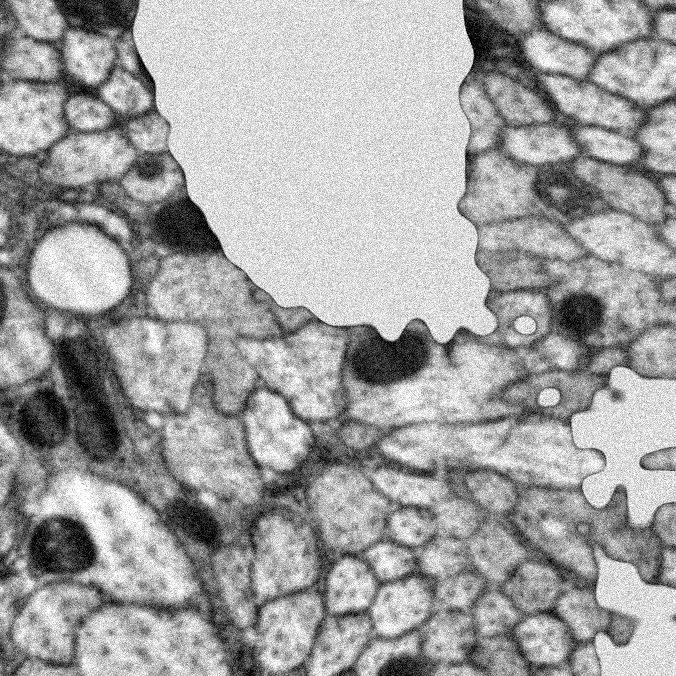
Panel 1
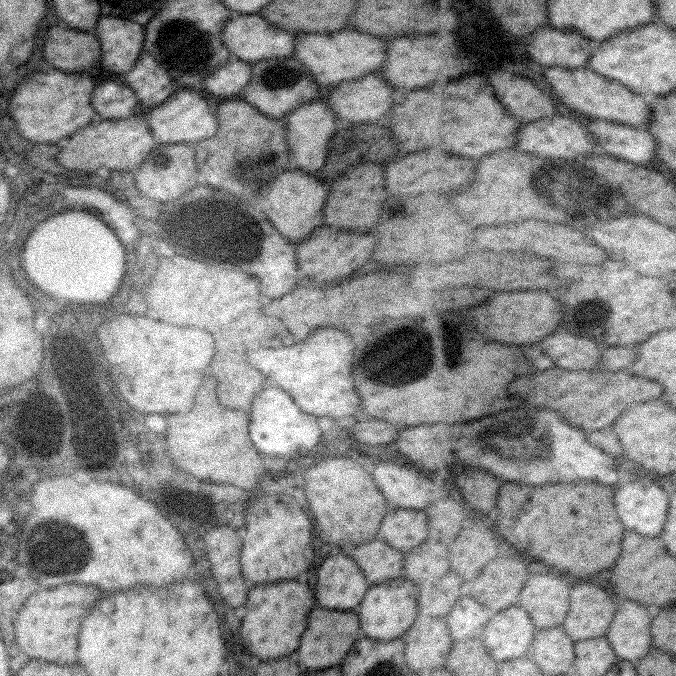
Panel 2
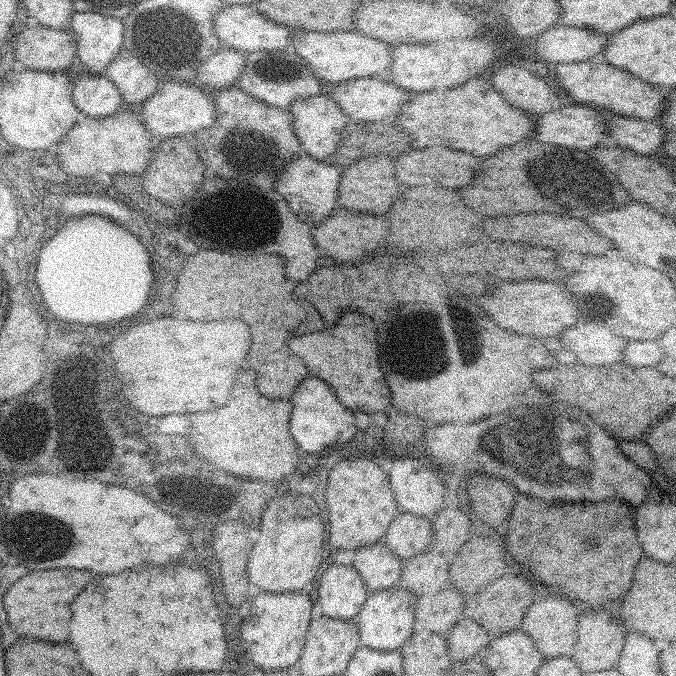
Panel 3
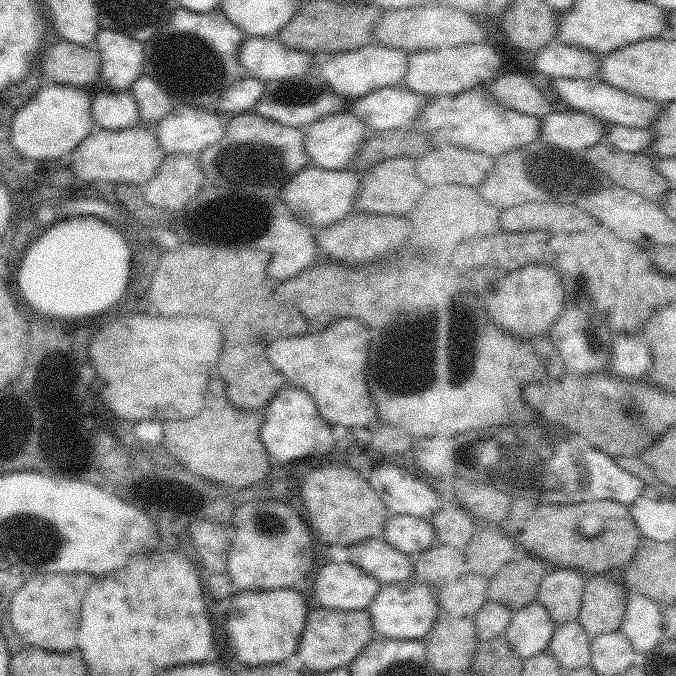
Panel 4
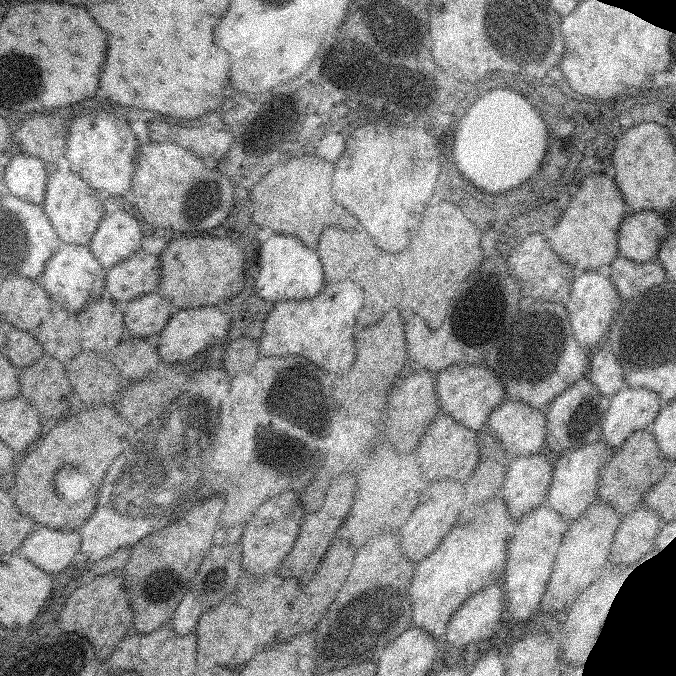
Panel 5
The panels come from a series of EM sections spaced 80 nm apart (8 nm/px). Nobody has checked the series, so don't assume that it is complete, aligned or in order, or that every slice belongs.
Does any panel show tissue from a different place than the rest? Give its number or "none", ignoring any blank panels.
none

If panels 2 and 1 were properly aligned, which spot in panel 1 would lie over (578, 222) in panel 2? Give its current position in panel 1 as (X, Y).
(571, 221)

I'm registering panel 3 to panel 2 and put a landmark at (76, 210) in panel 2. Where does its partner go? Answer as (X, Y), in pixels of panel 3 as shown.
(86, 222)

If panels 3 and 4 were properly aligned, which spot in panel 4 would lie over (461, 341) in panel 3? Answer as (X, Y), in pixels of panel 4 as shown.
(452, 353)

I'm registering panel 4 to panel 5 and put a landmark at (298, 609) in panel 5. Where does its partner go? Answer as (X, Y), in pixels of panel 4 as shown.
(576, 224)

